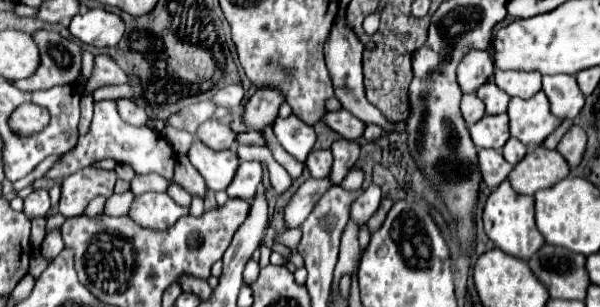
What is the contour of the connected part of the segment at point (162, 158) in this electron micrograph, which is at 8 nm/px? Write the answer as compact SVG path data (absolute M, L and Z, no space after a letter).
M99 100L95 102L95 114L93 114L91 128L85 136L79 138L79 144L67 152L57 164L53 164L45 178L59 180L75 170L81 170L85 166L91 166L93 162L99 162L103 158L115 158L117 162L127 162L133 166L137 174L161 174L163 178L171 180L173 178L173 166L175 166L175 154L169 142L163 138L163 134L151 130L151 128L137 128L121 120L119 110L117 110L117 100Z

